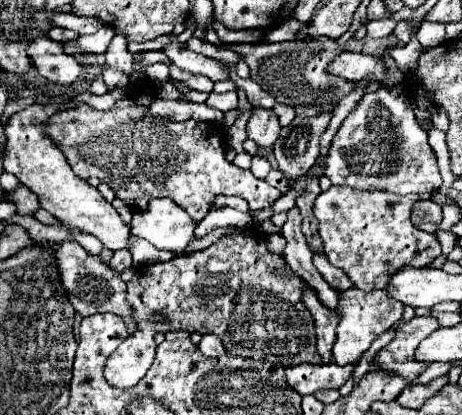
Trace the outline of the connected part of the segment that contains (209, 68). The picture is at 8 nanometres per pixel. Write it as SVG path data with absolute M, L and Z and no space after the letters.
M174 30L172 32L172 40L162 46L162 52L166 52L168 58L178 68L182 68L186 72L192 72L192 74L204 74L204 76L208 76L214 82L228 80L228 70L220 62L216 62L212 58L206 58L202 54L196 54L196 52L184 48L184 44L180 44L178 38L176 38L178 34L180 34L180 30Z

